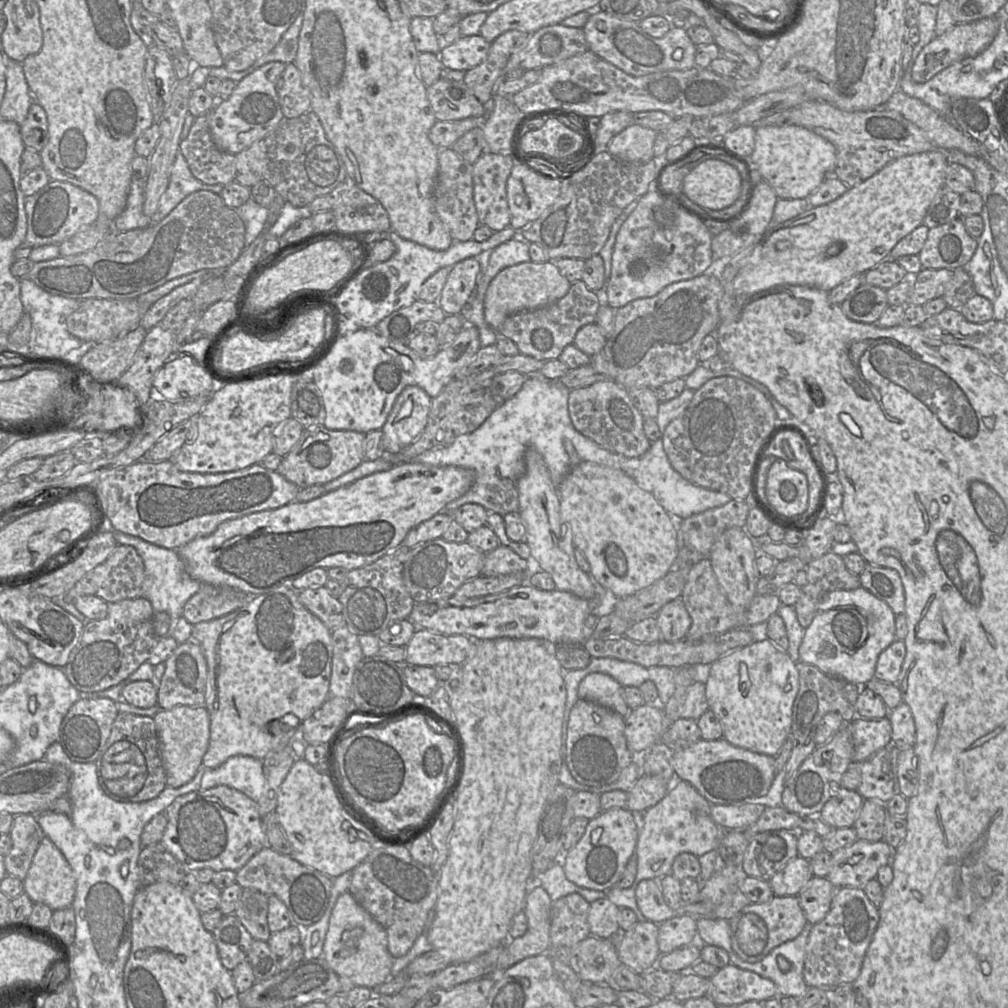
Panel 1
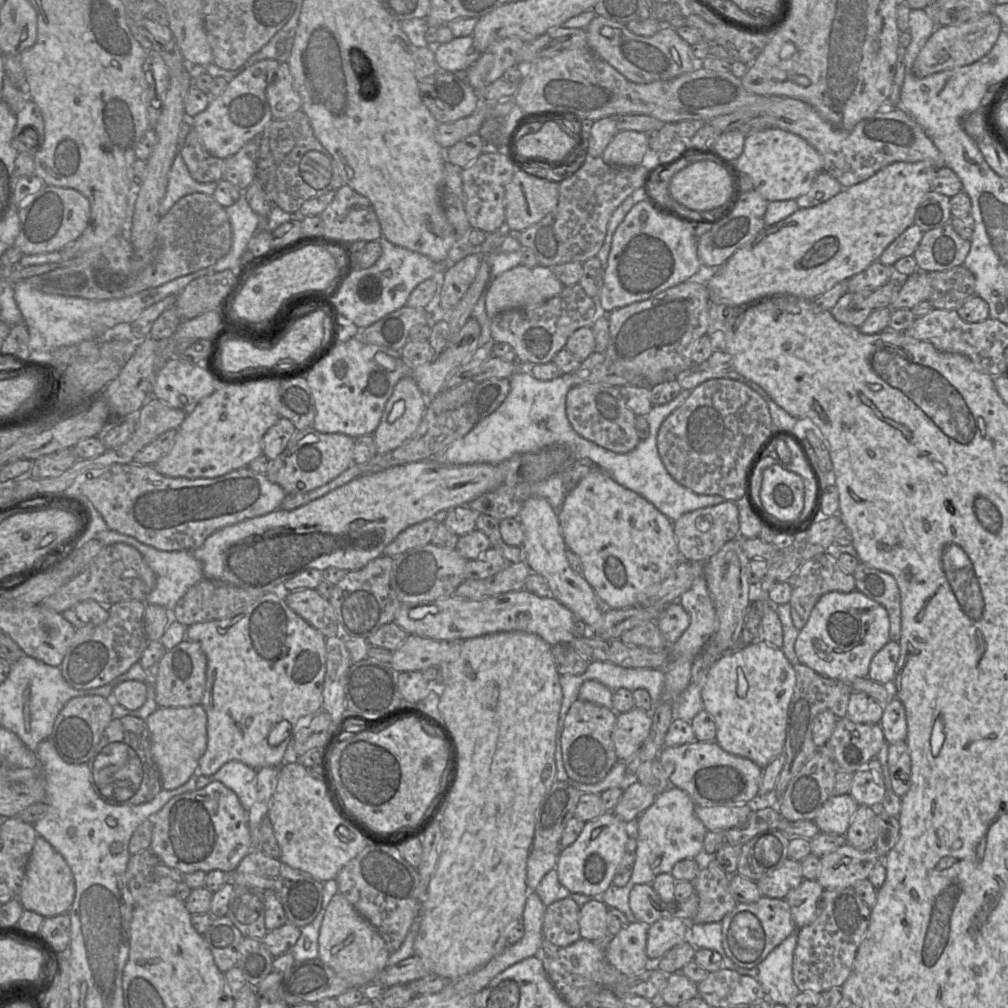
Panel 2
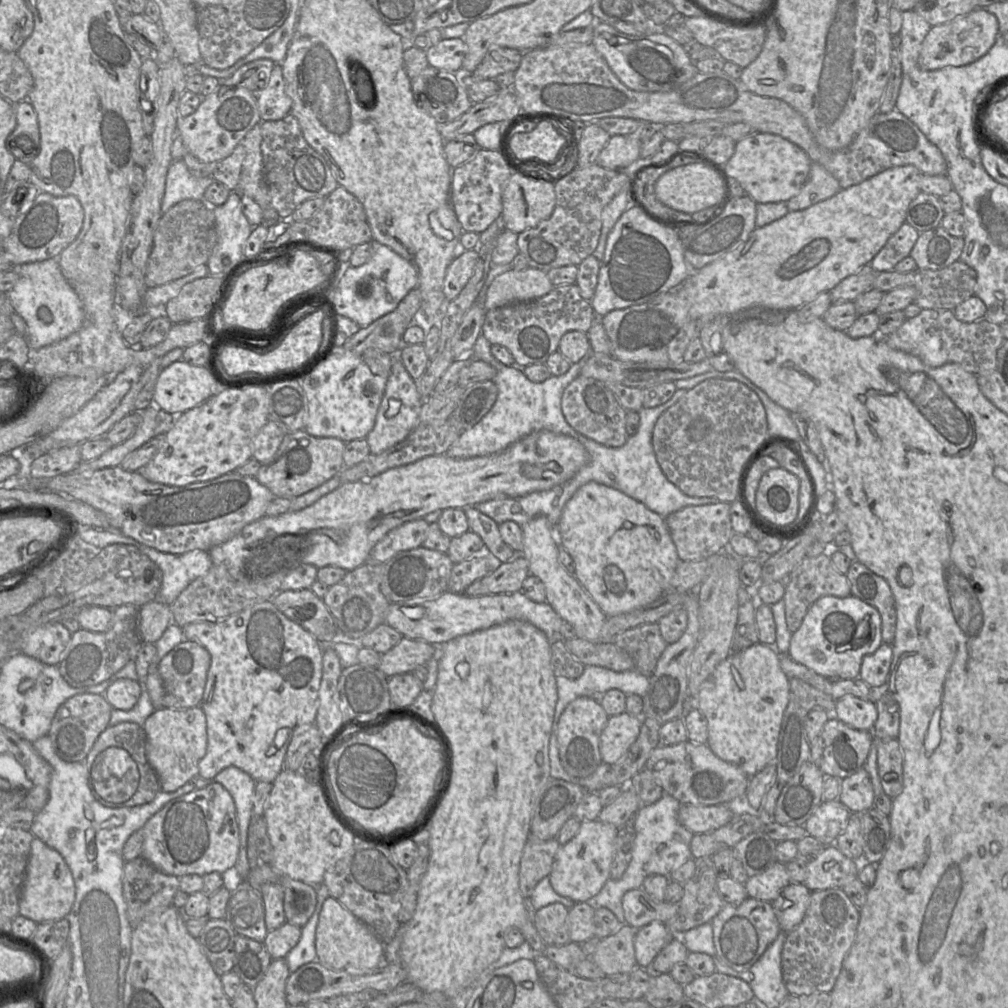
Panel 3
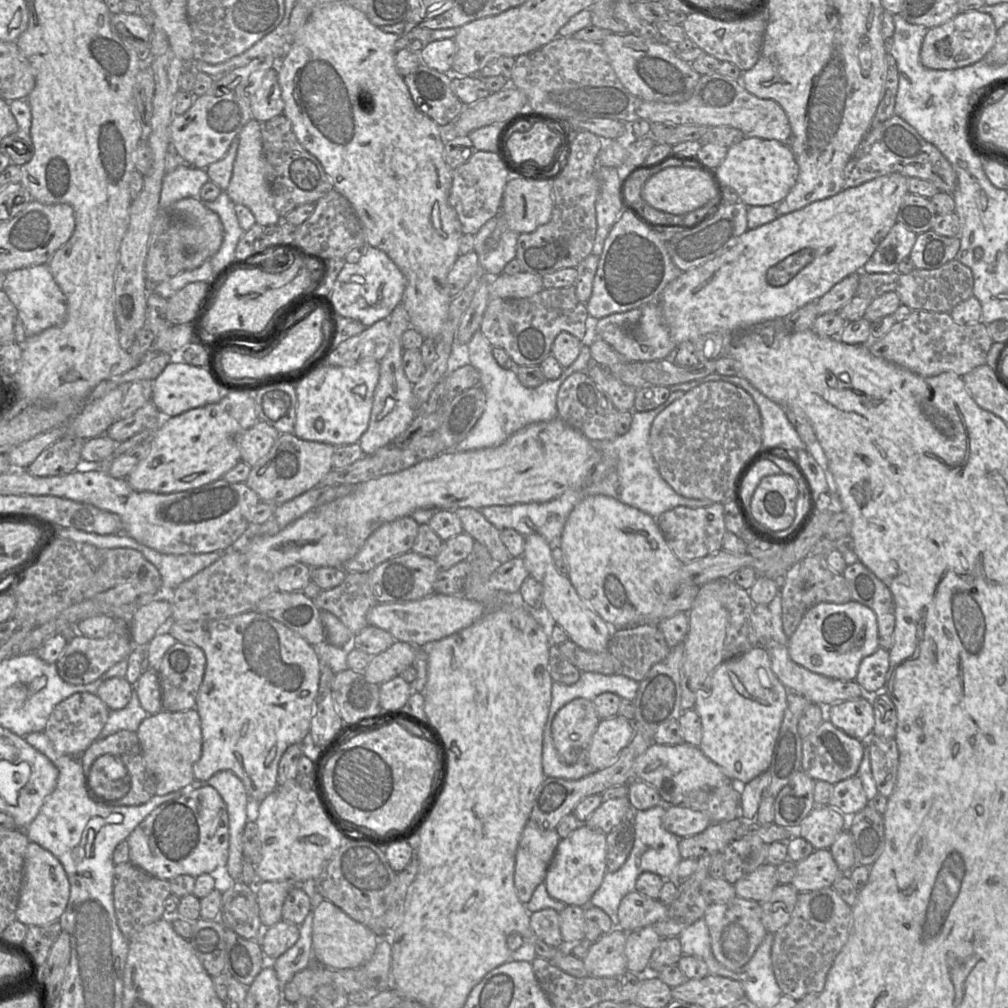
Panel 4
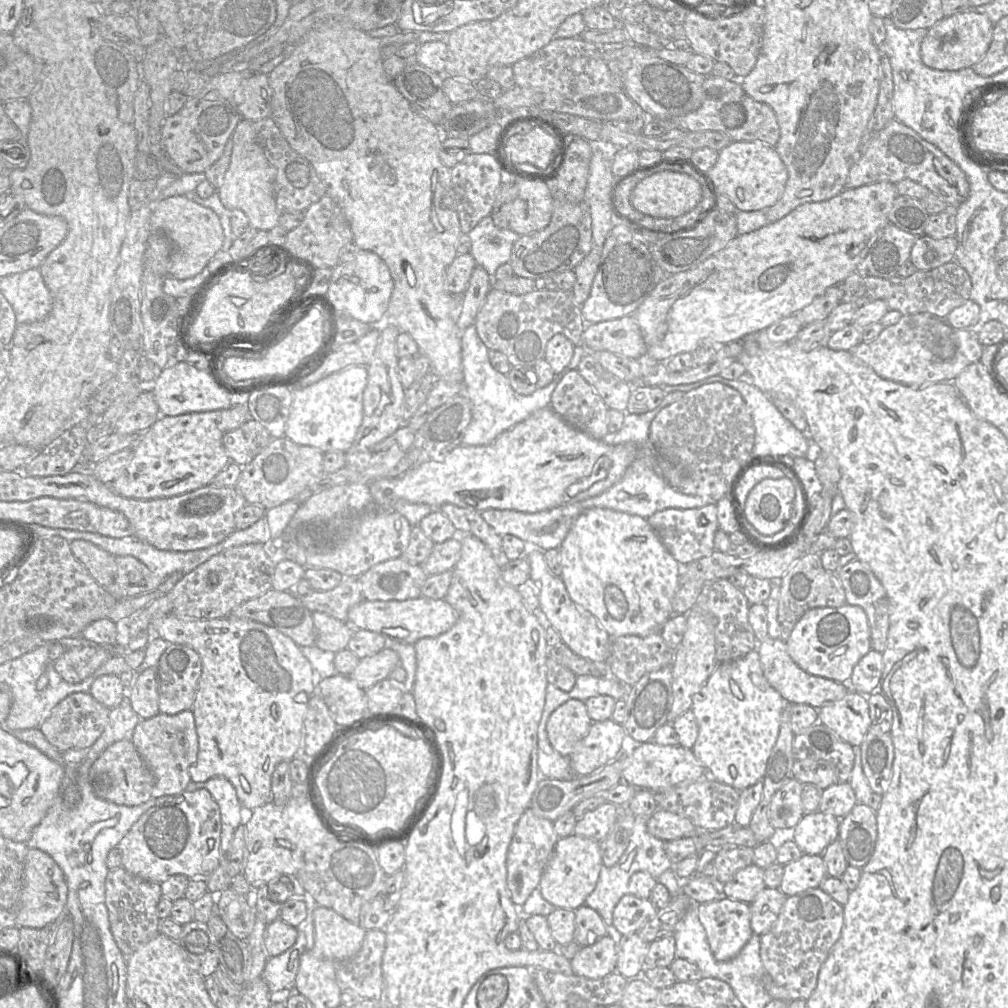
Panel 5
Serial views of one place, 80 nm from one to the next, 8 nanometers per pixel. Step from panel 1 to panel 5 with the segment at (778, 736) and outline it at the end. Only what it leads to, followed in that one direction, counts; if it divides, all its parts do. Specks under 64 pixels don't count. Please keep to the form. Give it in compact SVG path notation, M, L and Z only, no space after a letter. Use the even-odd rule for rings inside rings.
M752 650L739 659L721 663L693 697L691 710L698 724L698 737L691 748L694 756L703 764L711 778L738 791L756 784L765 775L768 759L778 738L781 715L787 704L766 680L757 650ZM731 680L742 692L743 699L733 693Z

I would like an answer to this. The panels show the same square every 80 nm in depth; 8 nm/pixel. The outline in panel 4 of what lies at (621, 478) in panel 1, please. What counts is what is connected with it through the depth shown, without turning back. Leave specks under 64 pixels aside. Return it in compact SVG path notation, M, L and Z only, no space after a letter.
M601 494L591 495L579 502L569 514L559 541L559 545L569 564L569 572L567 576L569 577L577 593L614 630L643 624L651 624L658 626L659 622L661 620L664 620L662 619L664 605L680 583L680 571L683 564L669 548L654 517L633 506L624 504L611 496Z

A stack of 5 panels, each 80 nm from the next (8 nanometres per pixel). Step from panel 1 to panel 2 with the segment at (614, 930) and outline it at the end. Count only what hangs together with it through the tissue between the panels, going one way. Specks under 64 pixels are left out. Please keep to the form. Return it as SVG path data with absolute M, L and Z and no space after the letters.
M591 900L580 907L579 928L581 939L594 941L608 934L608 906L602 900Z

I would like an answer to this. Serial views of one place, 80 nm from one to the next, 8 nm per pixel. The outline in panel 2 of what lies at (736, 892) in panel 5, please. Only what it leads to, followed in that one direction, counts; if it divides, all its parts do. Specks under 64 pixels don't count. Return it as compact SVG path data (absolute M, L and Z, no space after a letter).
M787 859L768 876L756 881L762 897L784 899L787 893L804 880L801 862Z

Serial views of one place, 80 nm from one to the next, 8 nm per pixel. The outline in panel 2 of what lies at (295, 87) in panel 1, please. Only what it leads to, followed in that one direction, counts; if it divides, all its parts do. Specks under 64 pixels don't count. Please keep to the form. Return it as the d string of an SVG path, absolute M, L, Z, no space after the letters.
M281 62L273 81L266 89L266 97L274 119L285 119L301 110L302 100L293 85L287 62Z

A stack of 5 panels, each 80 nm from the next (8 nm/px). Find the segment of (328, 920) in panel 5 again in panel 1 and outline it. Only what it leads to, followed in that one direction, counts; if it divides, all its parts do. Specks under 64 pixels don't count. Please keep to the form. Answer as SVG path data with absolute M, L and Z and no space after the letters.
M346 891L342 893L332 910L326 933L322 958L341 978L342 992L353 987L373 989L391 976L395 958L388 951L385 929Z

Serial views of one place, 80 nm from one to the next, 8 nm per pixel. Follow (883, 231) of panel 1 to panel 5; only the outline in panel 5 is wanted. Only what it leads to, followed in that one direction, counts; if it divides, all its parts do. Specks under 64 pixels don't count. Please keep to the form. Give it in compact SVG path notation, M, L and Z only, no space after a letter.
M881 182L863 185L853 189L844 189L838 195L821 202L809 202L796 207L789 214L773 223L741 235L737 235L729 244L697 266L673 275L667 275L644 299L632 314L634 315L647 346L646 355L654 360L667 362L671 357L682 352L692 352L704 339L711 339L720 344L743 341L747 336L768 328L773 323L793 315L821 296L827 288L843 282L856 271L858 265L866 257L872 245L879 238L881 231L888 225L888 215L894 200L898 196L897 183Z

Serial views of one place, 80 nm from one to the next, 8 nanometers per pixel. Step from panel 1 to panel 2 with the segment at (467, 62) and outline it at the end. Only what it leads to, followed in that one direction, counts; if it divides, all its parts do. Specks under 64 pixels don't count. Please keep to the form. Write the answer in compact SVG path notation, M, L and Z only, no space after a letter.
M472 35L453 38L431 50L435 54L440 71L452 73L467 70L482 54L476 48Z

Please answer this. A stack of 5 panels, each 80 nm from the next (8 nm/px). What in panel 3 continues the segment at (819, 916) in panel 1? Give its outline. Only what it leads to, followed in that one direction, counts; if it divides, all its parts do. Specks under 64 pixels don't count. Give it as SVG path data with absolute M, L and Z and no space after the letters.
M791 883L771 901L781 931L789 932L803 920L809 906L811 891L803 883Z

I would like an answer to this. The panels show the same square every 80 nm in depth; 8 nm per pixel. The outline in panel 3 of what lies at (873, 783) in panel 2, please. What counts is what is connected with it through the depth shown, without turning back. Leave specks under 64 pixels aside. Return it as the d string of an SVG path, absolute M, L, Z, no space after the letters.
M863 767L843 779L838 800L852 813L873 807L874 790L870 776Z

